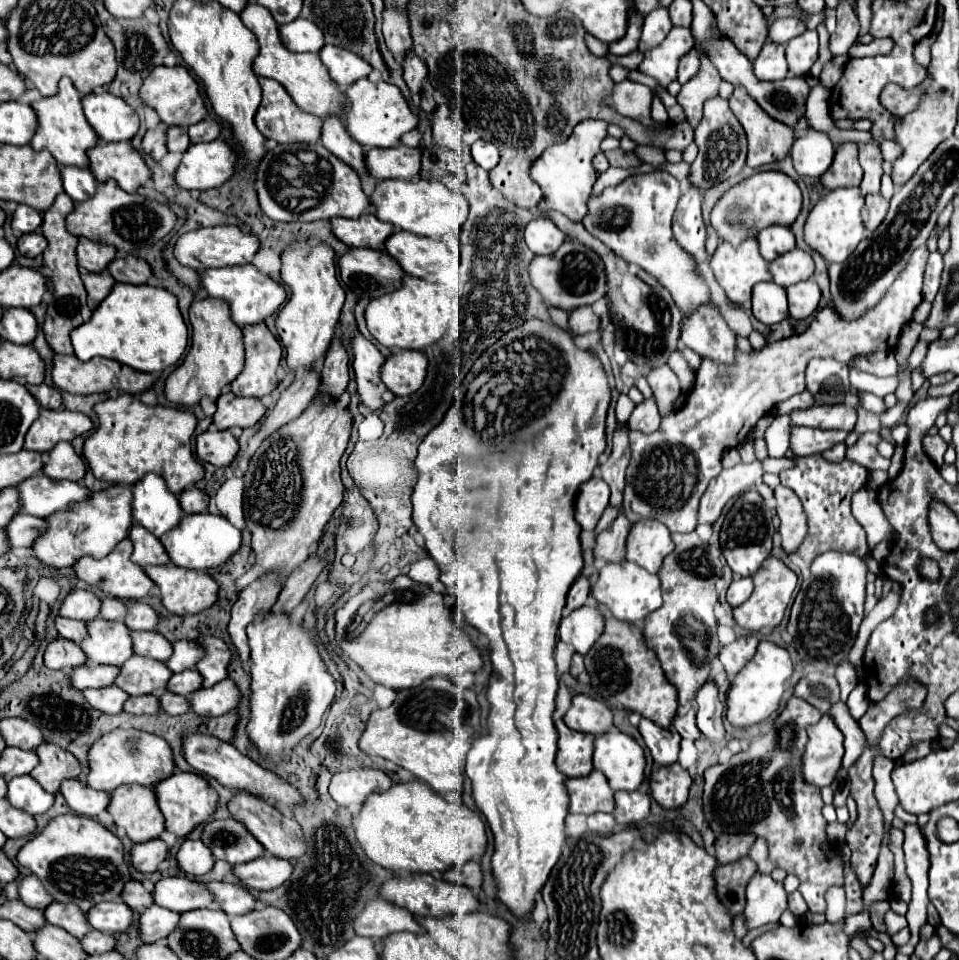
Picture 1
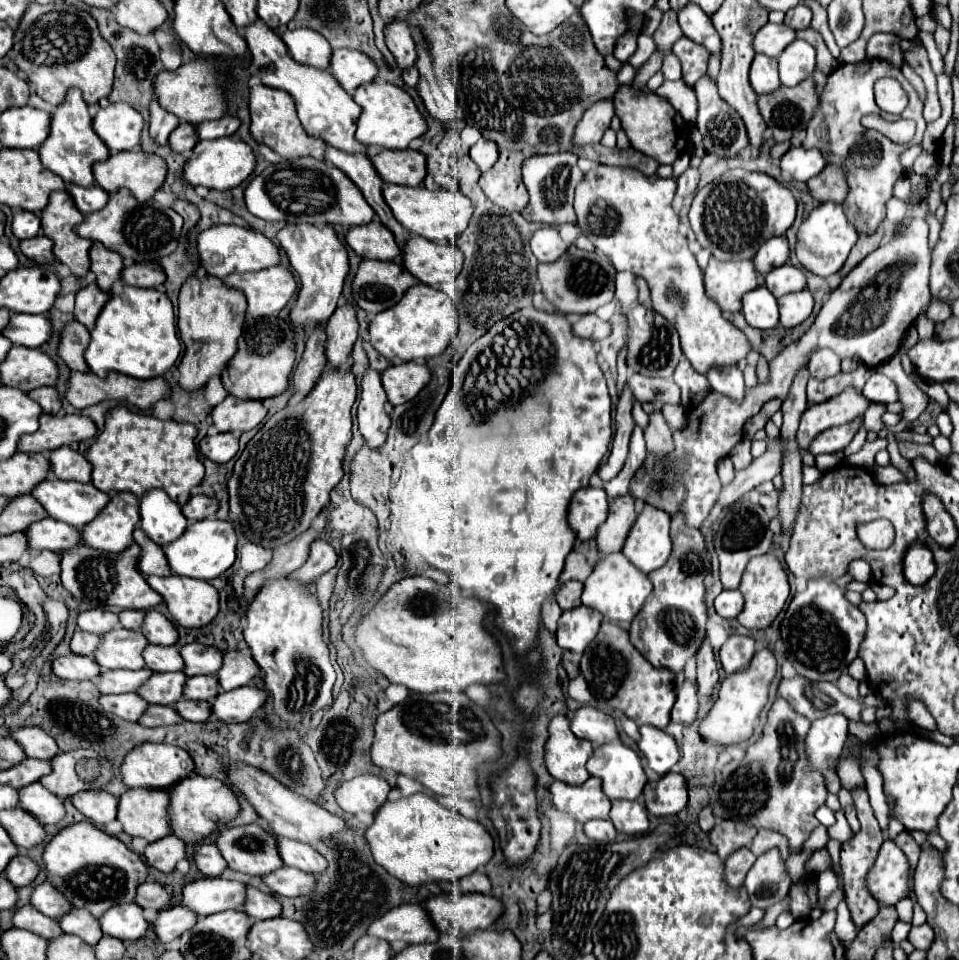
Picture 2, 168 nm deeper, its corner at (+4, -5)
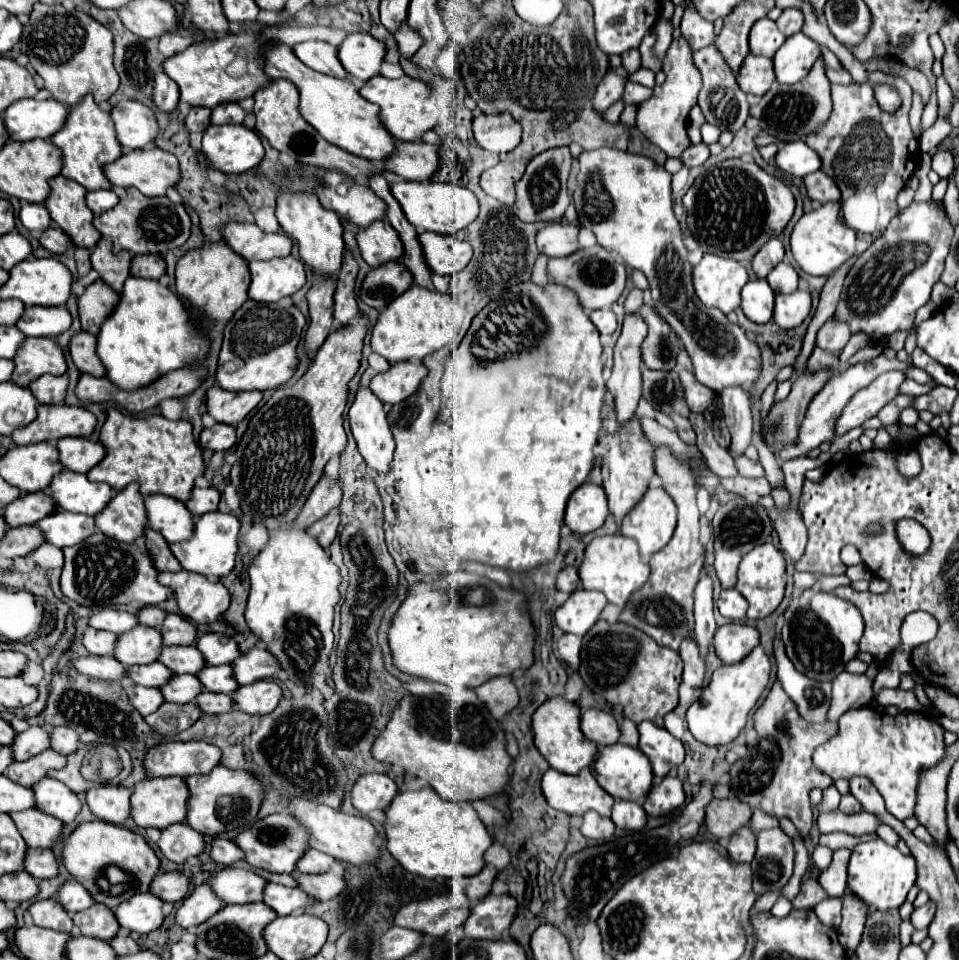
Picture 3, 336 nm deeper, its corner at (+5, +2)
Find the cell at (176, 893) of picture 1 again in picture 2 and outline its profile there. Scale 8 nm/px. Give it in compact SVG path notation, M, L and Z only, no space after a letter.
M203 878L183 888L183 902L199 916L235 910L245 904L245 884L223 878Z

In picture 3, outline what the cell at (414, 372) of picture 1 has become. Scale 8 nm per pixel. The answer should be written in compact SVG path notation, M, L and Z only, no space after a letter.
M400 361L392 365L388 371L378 373L372 379L370 389L380 401L394 405L394 403L404 401L412 393L416 393L418 385L422 383L426 375L428 375L428 369L422 363Z

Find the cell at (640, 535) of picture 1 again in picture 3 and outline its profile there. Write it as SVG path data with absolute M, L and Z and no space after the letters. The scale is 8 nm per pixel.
M662 487L648 489L644 501L636 505L634 513L620 523L620 535L630 537L640 547L644 561L658 553L672 537L676 527L676 505Z

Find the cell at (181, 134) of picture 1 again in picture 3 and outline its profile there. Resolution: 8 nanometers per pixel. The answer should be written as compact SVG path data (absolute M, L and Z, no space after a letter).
M192 107L190 113L188 113L186 119L184 119L184 125L186 125L186 129L188 129L190 133L202 133L202 131L210 125L208 117L210 117L210 109Z

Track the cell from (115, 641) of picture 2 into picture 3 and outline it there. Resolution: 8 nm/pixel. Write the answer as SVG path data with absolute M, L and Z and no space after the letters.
M136 625L134 629L120 633L114 645L114 657L124 665L148 665L158 659L162 649L160 633L154 627Z

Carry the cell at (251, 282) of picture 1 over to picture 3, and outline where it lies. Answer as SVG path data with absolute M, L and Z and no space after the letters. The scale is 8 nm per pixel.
M294 257L252 261L248 267L252 273L248 297L260 303L276 303L296 293L306 283L304 263Z

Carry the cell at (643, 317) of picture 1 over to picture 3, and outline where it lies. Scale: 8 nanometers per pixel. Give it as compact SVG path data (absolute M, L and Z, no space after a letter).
M642 305L638 309L638 315L648 325L648 335L642 343L642 361L648 369L664 369L670 371L676 365L678 349L682 347L680 339L672 333L670 325L660 319L660 315L648 307Z

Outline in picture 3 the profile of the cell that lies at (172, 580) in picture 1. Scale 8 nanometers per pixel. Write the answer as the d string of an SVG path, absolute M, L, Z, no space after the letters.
M178 571L178 573L158 573L158 583L168 585L174 591L174 597L178 601L180 613L188 617L192 623L212 623L216 621L230 605L230 593L220 581L210 581L208 577L192 571Z

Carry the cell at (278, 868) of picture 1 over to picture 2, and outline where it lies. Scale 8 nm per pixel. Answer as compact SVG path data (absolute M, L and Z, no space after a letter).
M283 866L281 870L267 874L263 880L271 888L273 894L289 896L289 898L307 896L309 892L313 892L313 888L317 884L313 874L305 874L305 872L299 872L297 868L289 868L289 866Z

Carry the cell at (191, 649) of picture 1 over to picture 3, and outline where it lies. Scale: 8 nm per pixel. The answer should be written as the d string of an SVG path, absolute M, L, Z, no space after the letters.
M204 633L196 637L196 649L200 649L206 665L224 665L232 663L238 653L238 645L234 639L220 633Z

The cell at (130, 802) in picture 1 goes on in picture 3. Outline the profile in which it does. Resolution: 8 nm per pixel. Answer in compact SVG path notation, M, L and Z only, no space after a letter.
M180 777L142 779L130 797L130 819L138 827L166 829L186 819L188 787Z

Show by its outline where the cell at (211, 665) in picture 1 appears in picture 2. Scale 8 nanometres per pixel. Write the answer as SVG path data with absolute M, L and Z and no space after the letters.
M225 652L223 666L217 672L217 680L221 690L241 688L247 686L261 670L257 668L257 662L249 654L241 652Z

